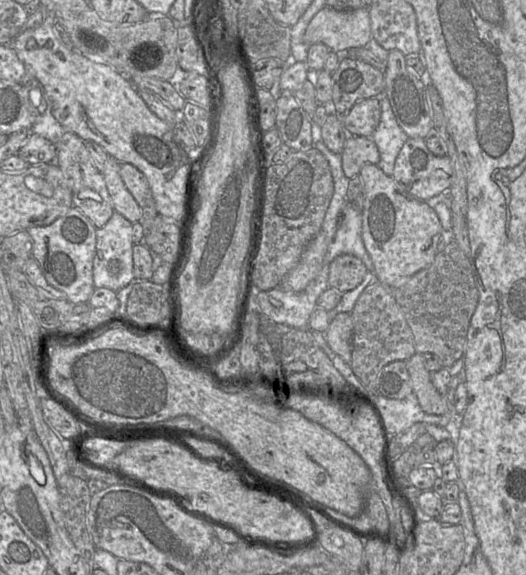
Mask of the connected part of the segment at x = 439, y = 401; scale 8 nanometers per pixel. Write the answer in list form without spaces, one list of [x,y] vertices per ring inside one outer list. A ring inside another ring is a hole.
[[[415,353],[406,361],[406,366],[412,382],[412,390],[417,396],[420,407],[428,414],[448,413],[448,404],[445,397],[433,385],[431,373],[424,365],[423,354]]]

